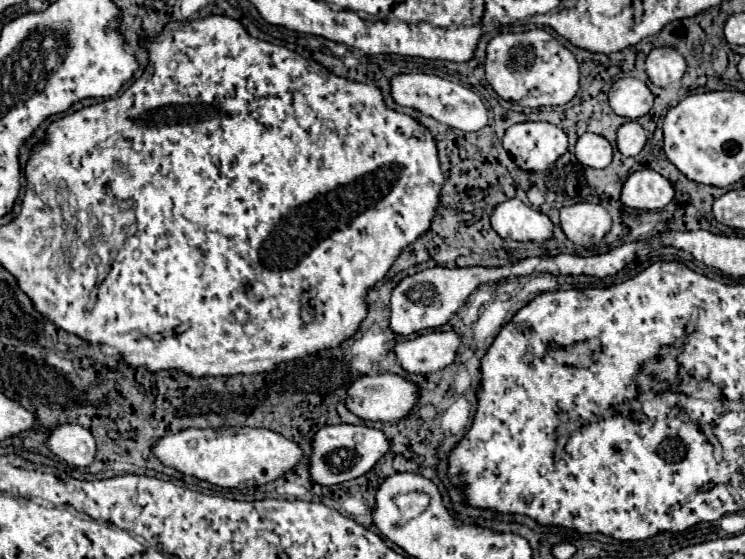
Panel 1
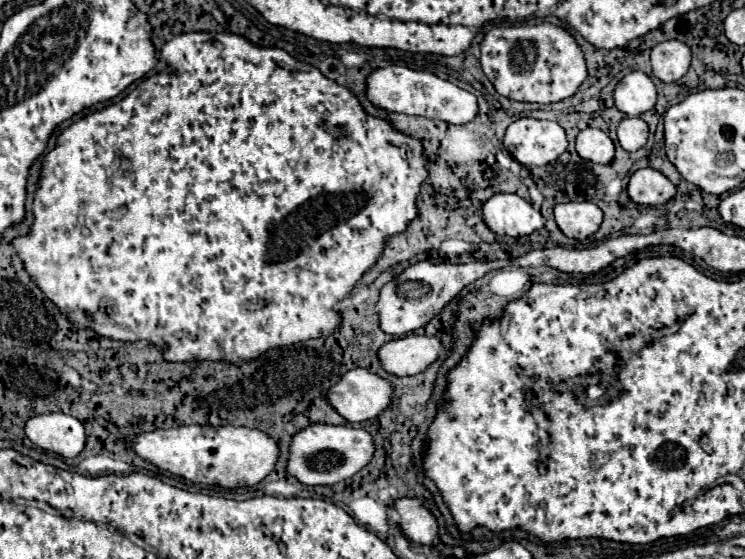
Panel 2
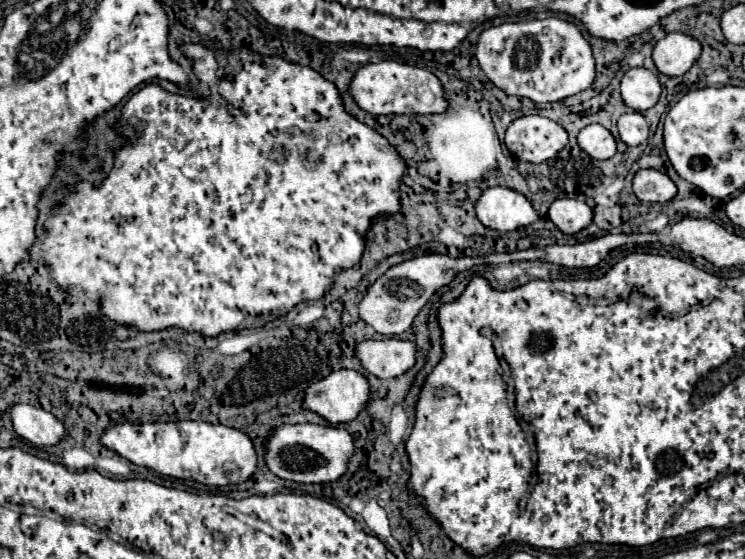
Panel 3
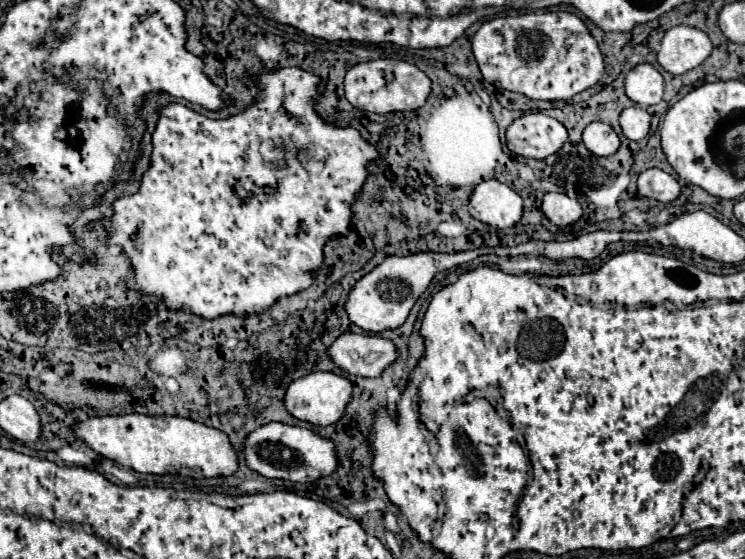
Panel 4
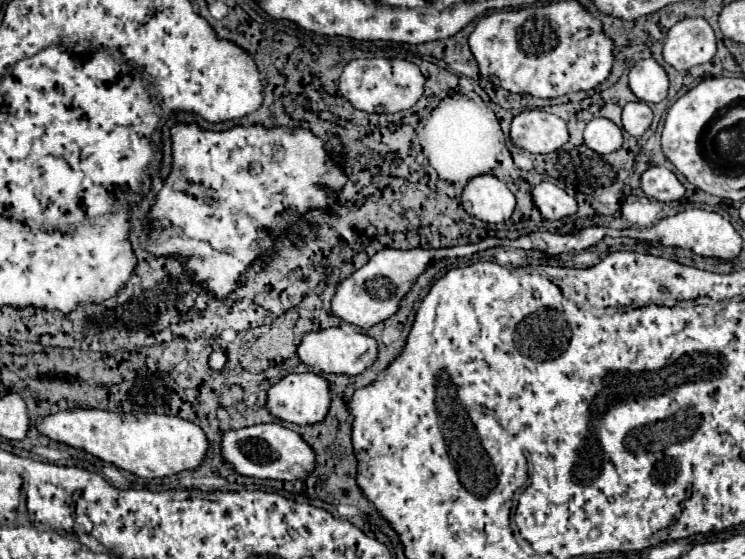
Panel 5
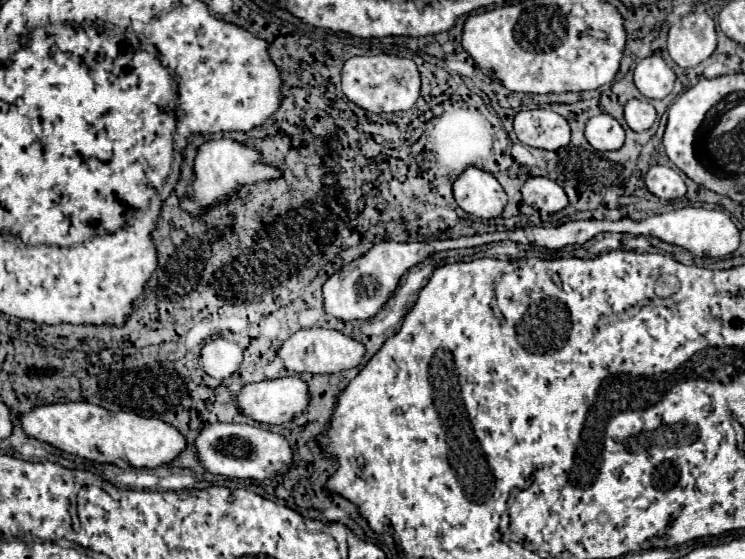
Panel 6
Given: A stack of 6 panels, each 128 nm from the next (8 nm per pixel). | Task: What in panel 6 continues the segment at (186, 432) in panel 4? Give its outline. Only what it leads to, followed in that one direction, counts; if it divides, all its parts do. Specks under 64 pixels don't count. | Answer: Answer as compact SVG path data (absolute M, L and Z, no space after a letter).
M56 402L36 406L20 414L20 424L26 436L52 444L68 454L92 460L110 462L120 468L156 468L172 462L186 446L186 440L170 424L156 418L142 418L134 412L110 412L90 402Z

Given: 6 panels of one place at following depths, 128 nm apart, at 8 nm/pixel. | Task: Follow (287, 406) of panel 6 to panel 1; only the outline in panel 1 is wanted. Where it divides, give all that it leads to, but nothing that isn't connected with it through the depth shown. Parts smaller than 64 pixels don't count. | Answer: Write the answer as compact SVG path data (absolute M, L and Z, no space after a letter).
M386 372L386 374L362 374L358 380L354 380L346 392L346 408L356 414L362 420L382 420L382 422L394 422L404 418L416 404L416 386L408 380L404 380L398 374Z

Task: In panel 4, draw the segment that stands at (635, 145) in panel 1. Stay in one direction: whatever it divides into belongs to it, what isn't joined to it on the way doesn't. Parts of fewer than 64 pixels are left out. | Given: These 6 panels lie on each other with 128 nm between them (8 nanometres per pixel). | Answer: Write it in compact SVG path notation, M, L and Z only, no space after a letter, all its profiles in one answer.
M630 106L620 114L620 126L626 138L642 140L650 130L650 114L640 106Z

